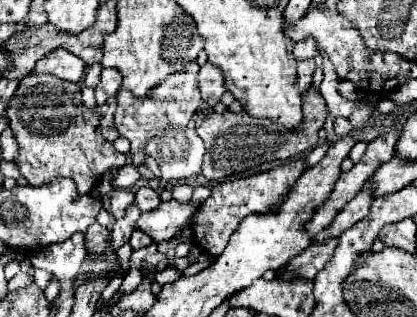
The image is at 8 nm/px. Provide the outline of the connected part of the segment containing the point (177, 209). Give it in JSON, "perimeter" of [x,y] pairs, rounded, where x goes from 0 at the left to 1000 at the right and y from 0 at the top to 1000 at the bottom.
{"perimeter":[[[391,634],[376,659],[338,678],[338,691],[329,697],[329,722],[348,729],[367,754],[367,767],[410,754],[424,729],[458,710],[458,672],[468,672],[468,659],[477,659],[477,640],[463,634]]]}

